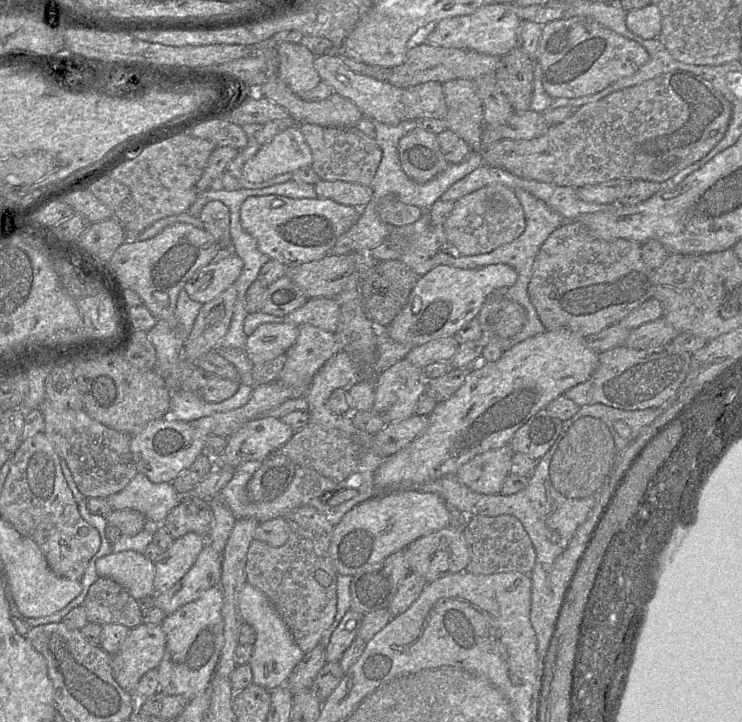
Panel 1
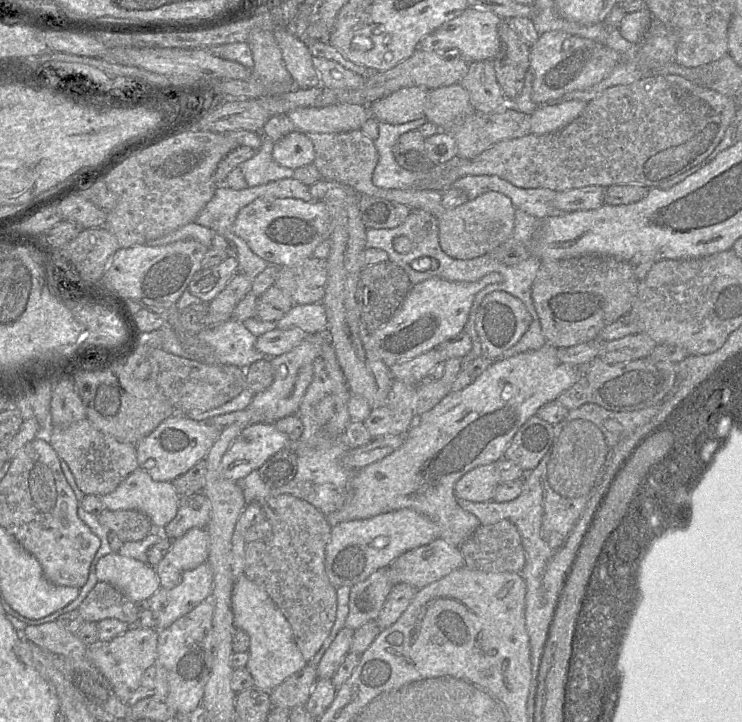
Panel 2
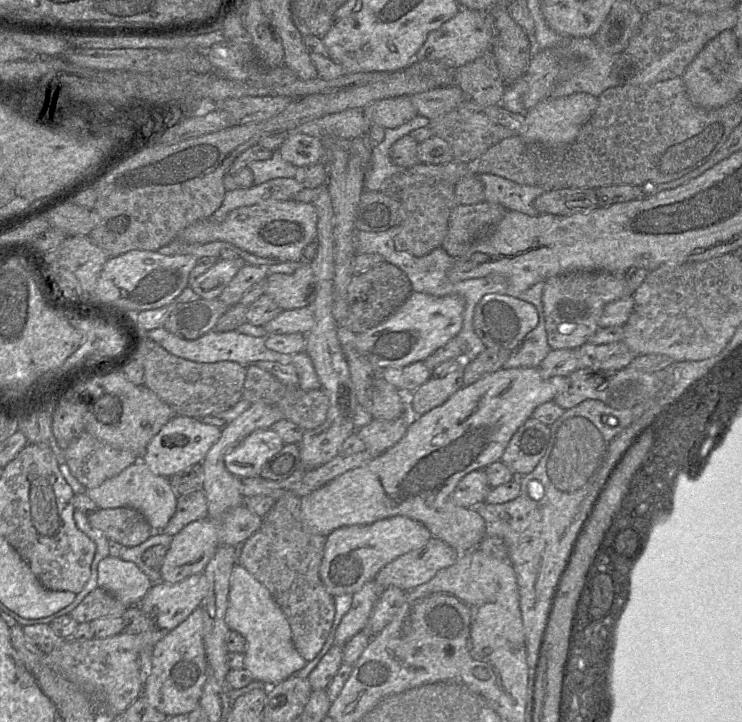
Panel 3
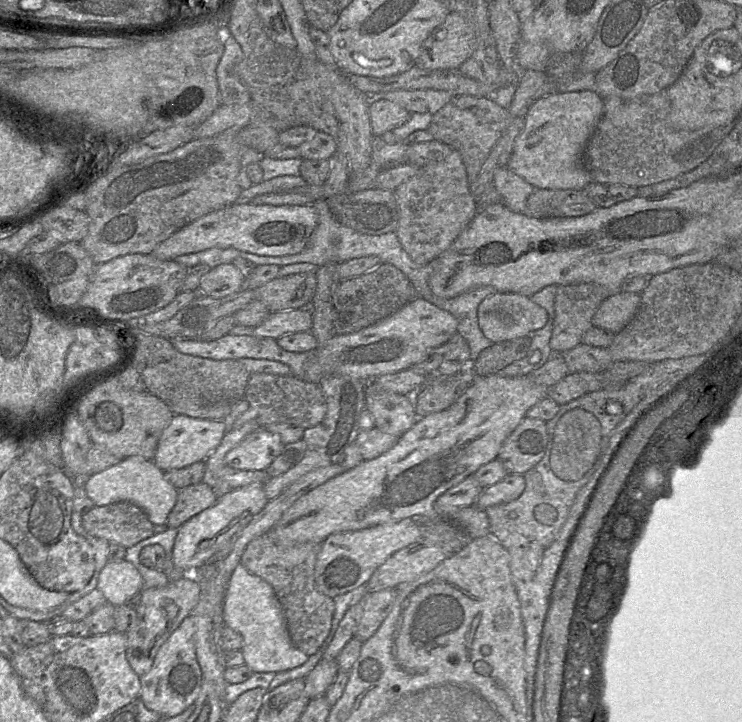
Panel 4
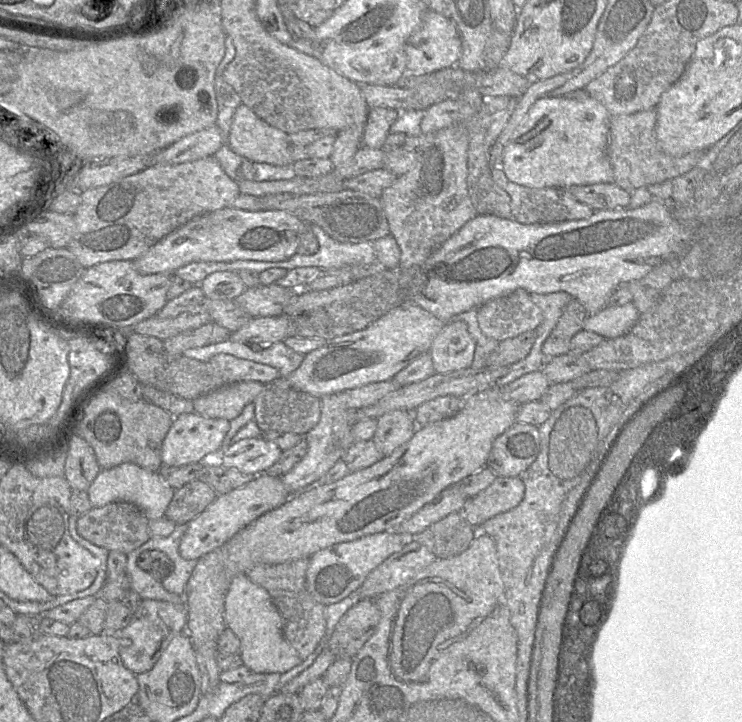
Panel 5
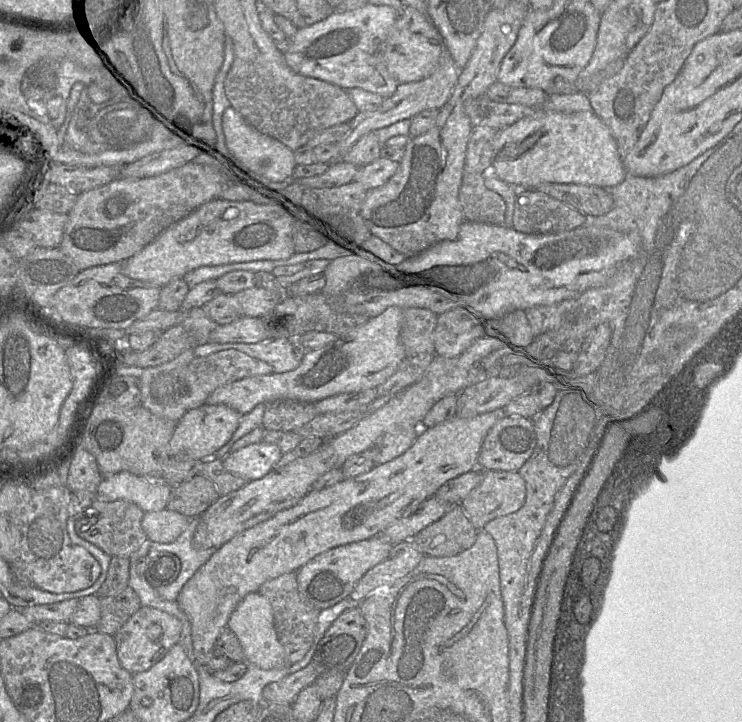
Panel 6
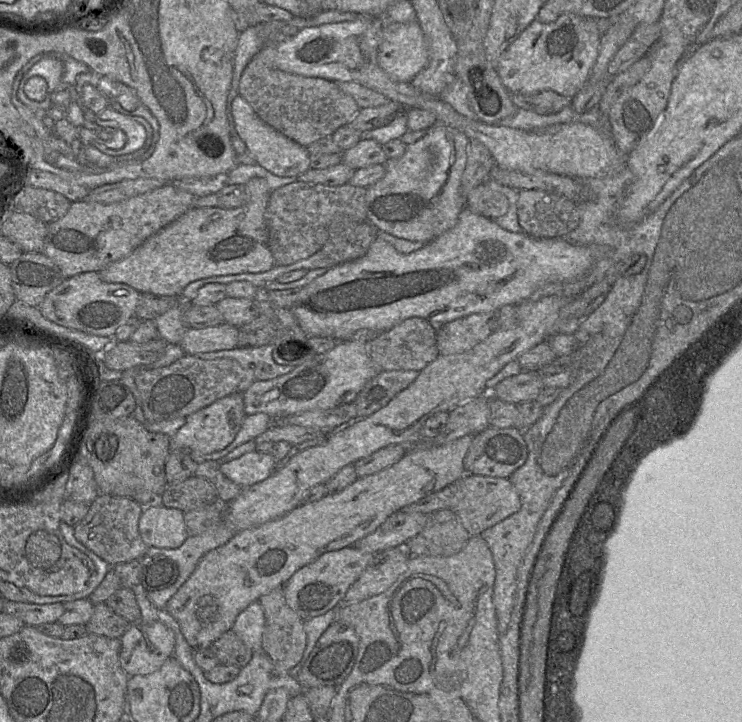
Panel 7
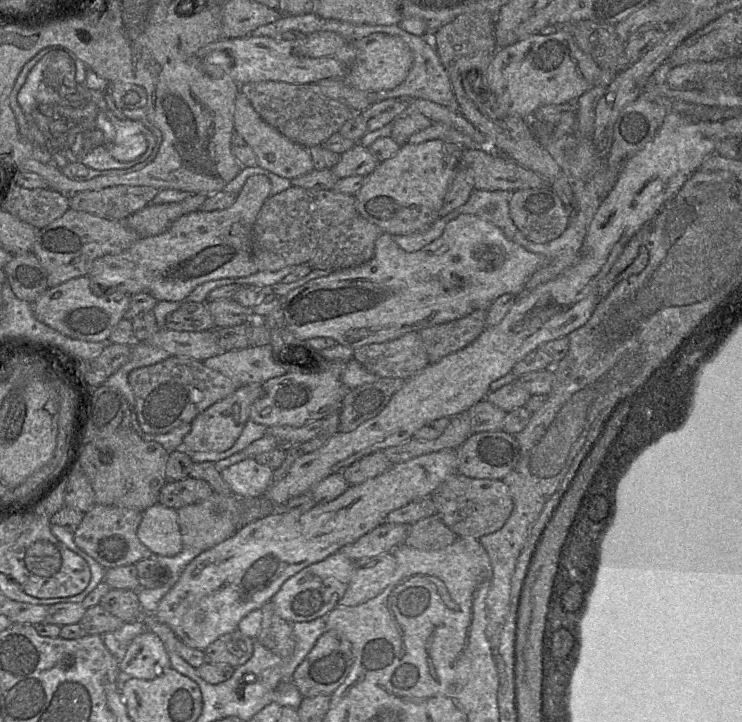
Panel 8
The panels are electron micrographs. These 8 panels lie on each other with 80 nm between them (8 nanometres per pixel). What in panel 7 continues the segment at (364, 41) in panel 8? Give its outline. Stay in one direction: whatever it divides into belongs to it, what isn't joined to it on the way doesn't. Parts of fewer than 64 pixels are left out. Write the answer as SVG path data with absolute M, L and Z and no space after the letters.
M417 20L384 27L378 61L388 76L398 82L410 82L427 67L428 43Z

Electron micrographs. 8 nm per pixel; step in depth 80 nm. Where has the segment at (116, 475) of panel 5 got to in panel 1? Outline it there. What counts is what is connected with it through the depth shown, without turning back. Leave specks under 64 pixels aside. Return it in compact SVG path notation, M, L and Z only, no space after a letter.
M139 472L123 490L105 499L113 510L136 510L162 524L180 497L172 483L153 483Z

